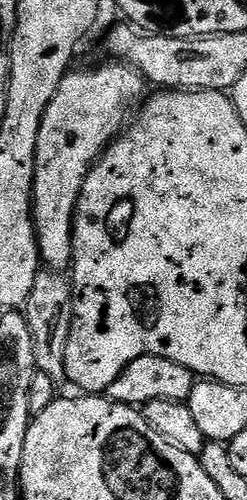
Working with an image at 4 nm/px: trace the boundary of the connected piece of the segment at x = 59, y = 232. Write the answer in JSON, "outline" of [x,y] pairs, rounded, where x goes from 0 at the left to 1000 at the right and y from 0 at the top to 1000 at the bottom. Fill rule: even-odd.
{"outline":[[[498,122],[437,124],[453,126],[356,134],[344,142],[279,140],[251,170],[235,170],[235,186],[219,186],[202,210],[186,210],[186,226],[162,244],[130,364],[130,446],[146,454],[146,488],[162,500],[166,528],[194,538],[259,538],[287,528],[291,444],[308,432],[332,370],[421,296],[502,260],[526,232],[571,212],[591,190],[591,160],[551,136]]]}

